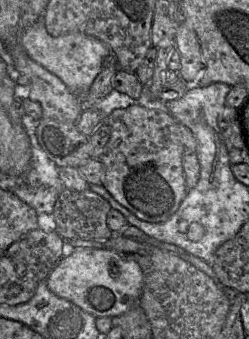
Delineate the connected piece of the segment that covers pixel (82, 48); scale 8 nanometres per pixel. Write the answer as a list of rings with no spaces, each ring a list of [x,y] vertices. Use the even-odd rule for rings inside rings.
[[[43,16],[20,34],[20,44],[32,60],[58,76],[76,96],[86,95],[95,77],[102,70],[103,58],[111,53],[101,40],[83,33],[50,35],[45,28]]]

